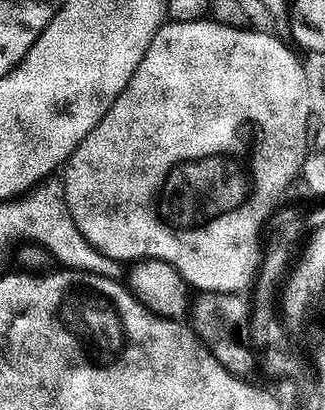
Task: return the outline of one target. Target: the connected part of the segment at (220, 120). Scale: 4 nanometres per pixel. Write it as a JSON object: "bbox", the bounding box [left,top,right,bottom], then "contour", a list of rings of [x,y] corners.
{"bbox":[61,18,309,293],"contour":[[[204,18],[193,22],[164,22],[153,34],[149,50],[137,62],[133,78],[117,94],[117,102],[105,110],[105,118],[85,134],[61,169],[63,202],[66,204],[77,230],[101,254],[120,262],[164,260],[173,265],[192,289],[199,292],[246,293],[255,281],[261,253],[261,233],[268,216],[275,211],[287,186],[300,175],[303,158],[309,151],[305,130],[309,121],[306,84],[309,75],[294,56],[290,43],[278,40],[267,32],[254,32],[254,27],[234,28]]]}

